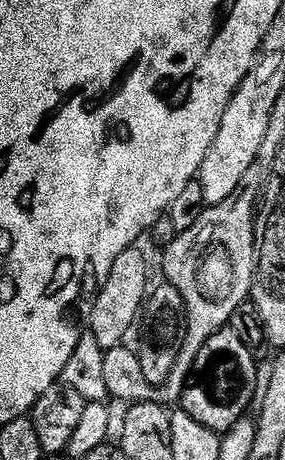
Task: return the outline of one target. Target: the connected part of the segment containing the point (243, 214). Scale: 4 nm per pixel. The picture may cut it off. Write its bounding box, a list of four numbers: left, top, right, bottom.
[104,202,256,406]

